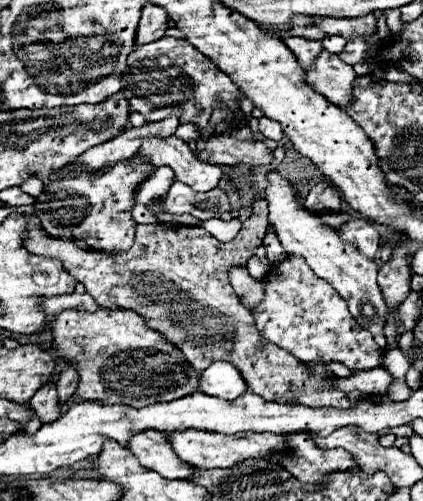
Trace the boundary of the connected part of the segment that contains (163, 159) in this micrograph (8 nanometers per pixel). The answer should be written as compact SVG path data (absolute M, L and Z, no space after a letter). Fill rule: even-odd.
M151 136L145 138L139 152L139 156L147 158L149 164L167 164L175 170L177 180L191 186L195 192L207 192L213 190L221 178L221 168L201 162L195 158L195 154L189 150L187 142L179 140L177 136L159 138Z

